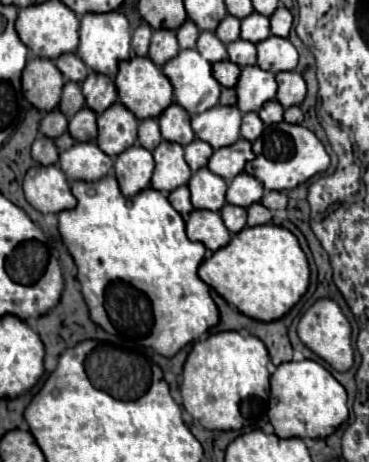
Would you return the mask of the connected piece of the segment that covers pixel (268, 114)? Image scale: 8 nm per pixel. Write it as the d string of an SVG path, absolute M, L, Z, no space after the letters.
M274 99L274 101L268 101L268 103L258 111L258 115L260 115L260 119L262 119L266 125L278 123L278 121L282 121L284 107Z

